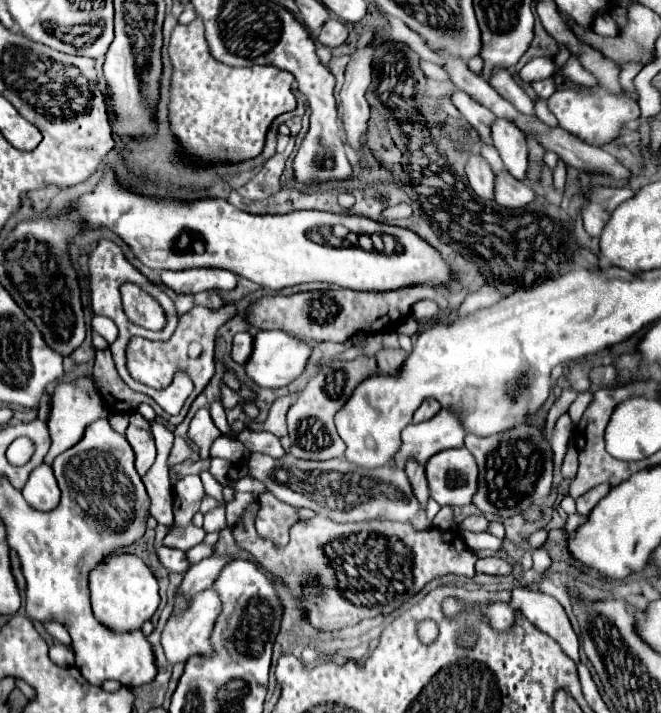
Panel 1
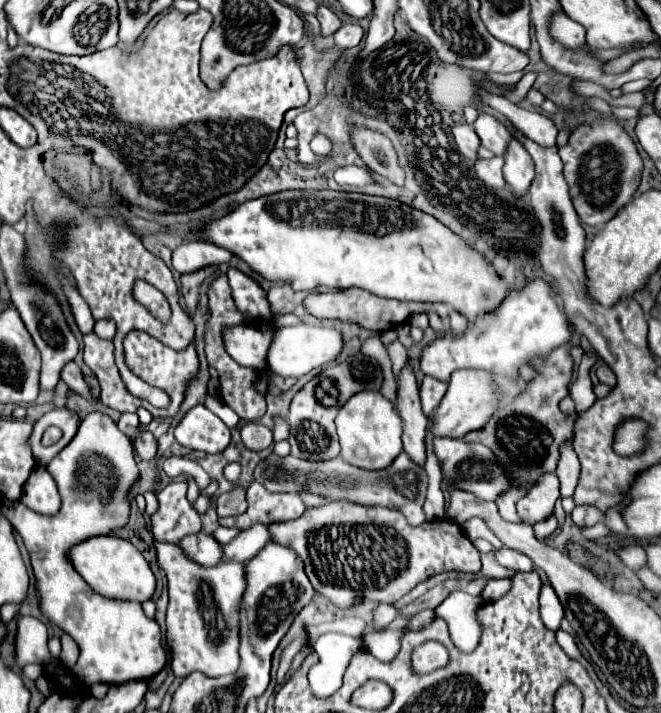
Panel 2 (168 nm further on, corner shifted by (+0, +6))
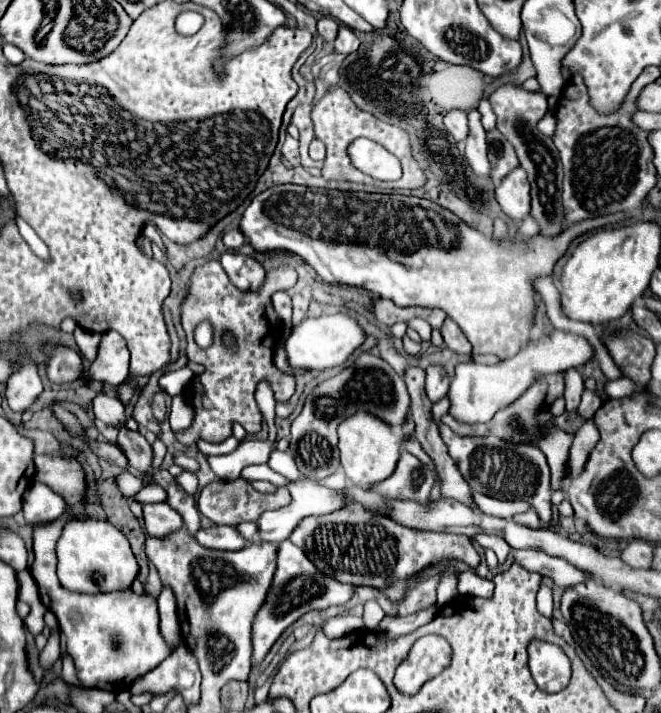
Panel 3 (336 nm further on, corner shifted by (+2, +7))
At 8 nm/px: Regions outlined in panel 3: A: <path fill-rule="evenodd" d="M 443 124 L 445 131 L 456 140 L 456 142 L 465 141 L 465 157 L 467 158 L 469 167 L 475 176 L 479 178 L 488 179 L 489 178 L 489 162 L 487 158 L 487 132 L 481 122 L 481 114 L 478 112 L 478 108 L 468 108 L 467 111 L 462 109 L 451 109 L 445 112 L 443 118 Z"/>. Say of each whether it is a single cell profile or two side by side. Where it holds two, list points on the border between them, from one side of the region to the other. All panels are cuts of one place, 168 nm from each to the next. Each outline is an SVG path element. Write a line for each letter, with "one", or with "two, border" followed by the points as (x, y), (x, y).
A: two, border (467, 111), (468, 132), (465, 140)

